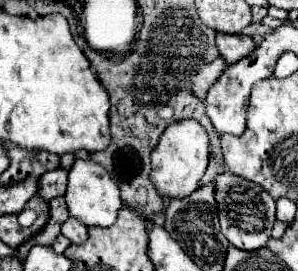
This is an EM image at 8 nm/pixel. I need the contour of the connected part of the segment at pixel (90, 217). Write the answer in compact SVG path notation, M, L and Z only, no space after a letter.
M78 158L68 174L66 204L68 204L70 216L78 218L86 226L112 226L118 216L118 210L122 208L122 198L120 198L120 188L116 188L116 182L112 182L104 166L88 158Z

